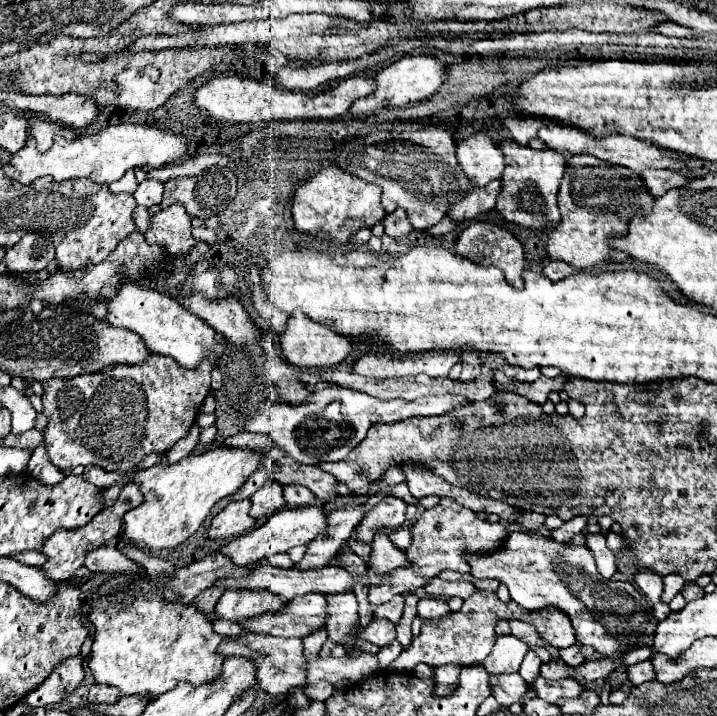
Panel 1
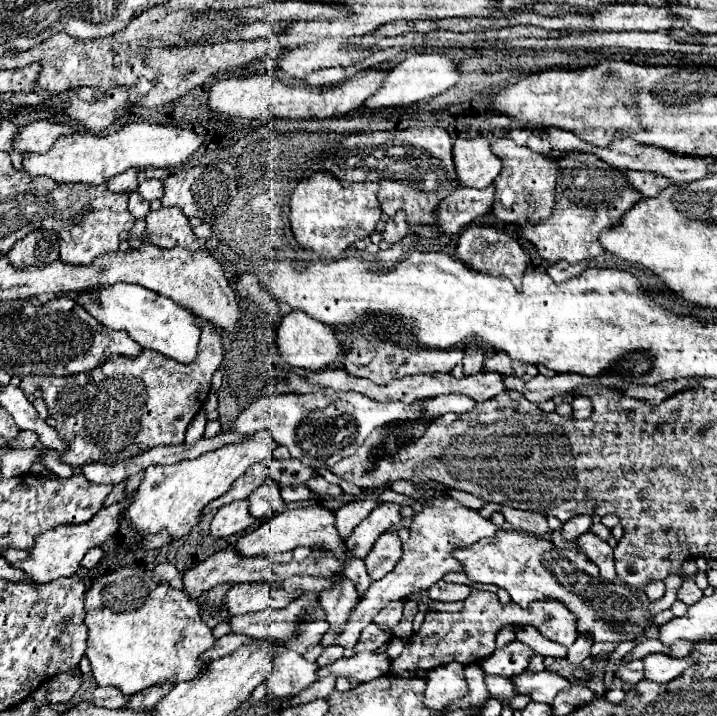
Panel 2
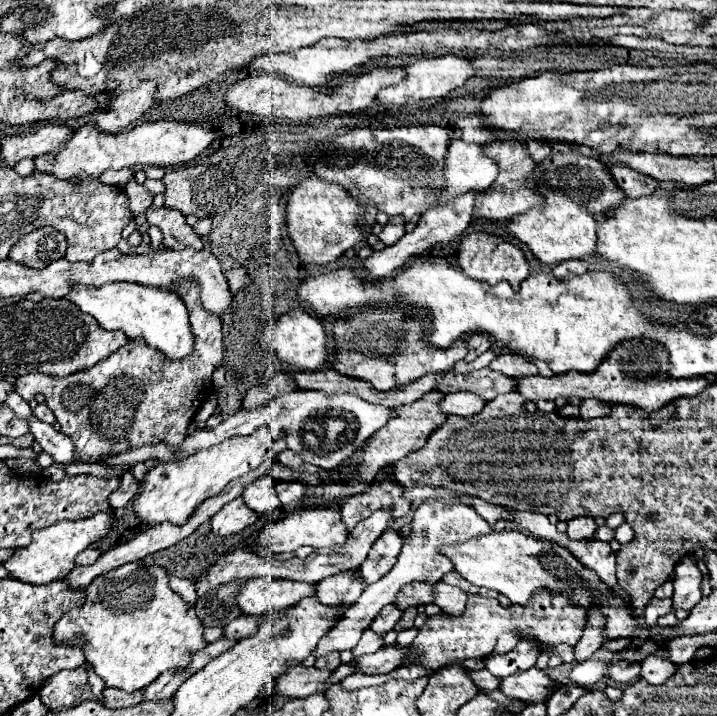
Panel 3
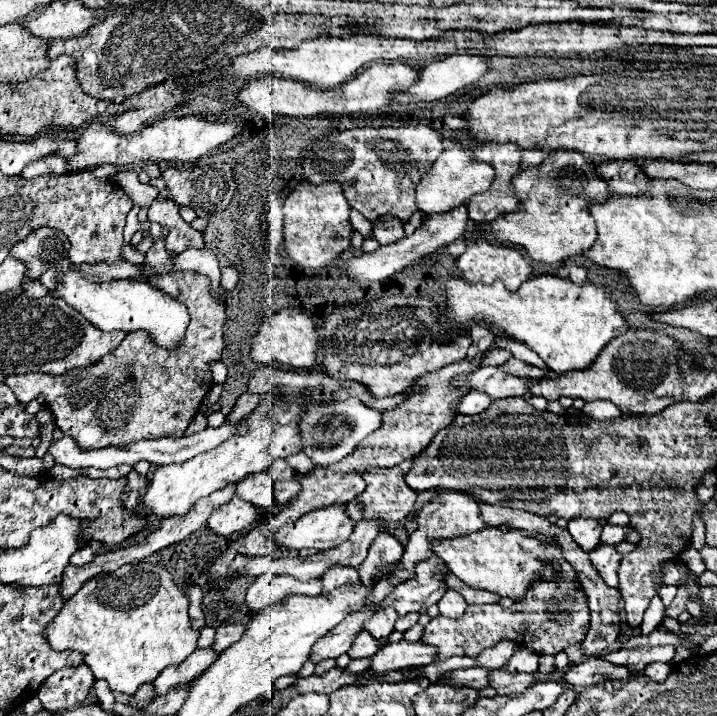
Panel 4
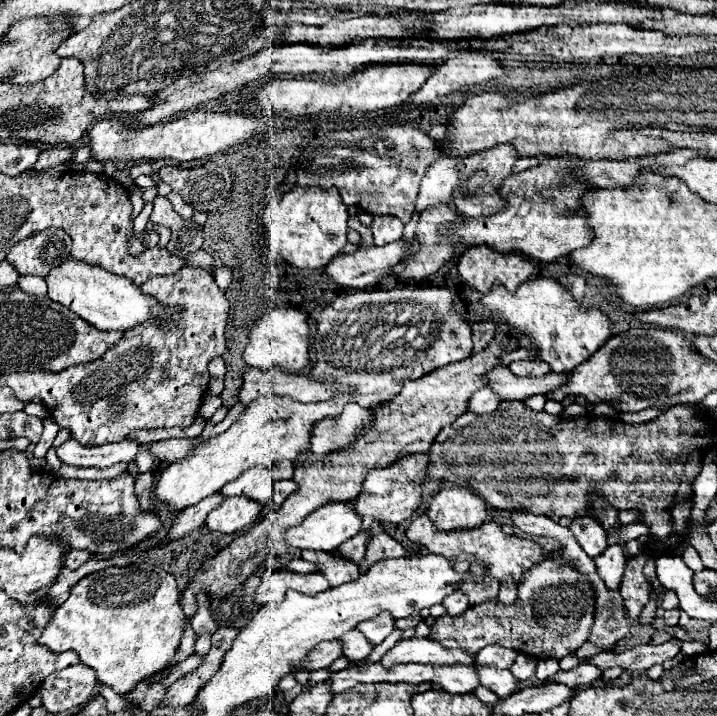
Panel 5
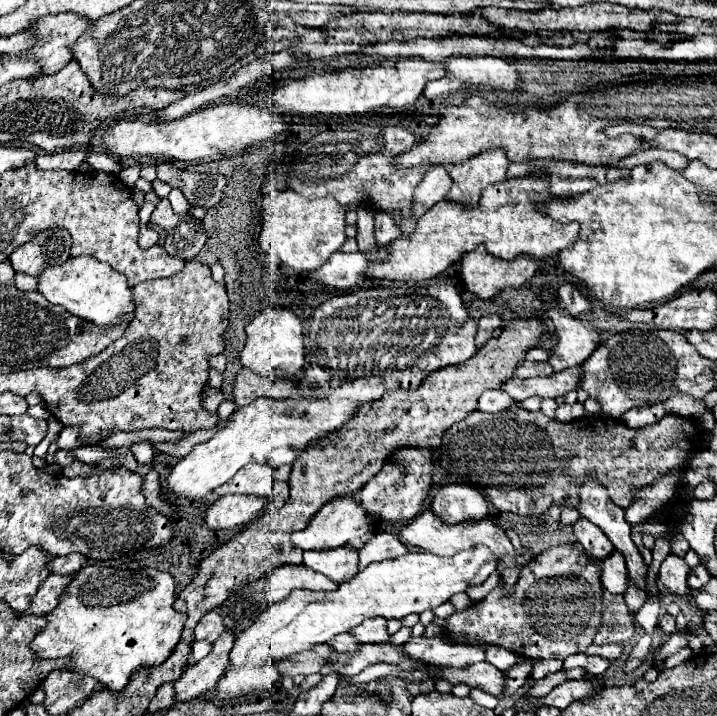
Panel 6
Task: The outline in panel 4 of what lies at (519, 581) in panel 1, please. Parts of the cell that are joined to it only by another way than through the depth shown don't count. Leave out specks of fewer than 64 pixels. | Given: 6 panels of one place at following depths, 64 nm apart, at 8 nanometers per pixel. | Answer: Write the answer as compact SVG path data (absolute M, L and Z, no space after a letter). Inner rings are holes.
M486 526L476 534L432 540L430 548L448 564L450 572L456 574L462 582L470 584L472 588L482 588L500 596L510 596L514 600L522 600L530 584L538 578L554 578L554 574L558 574L562 578L578 582L574 568L564 560L562 550L556 544L546 544L518 530L504 532L496 526Z

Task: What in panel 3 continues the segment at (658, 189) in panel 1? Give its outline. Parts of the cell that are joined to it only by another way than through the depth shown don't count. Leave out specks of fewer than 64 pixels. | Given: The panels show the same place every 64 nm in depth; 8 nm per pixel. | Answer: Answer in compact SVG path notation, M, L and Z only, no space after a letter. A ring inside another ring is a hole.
M608 164L608 172L610 176L614 176L616 186L628 196L628 198L640 198L640 196L648 196L656 190L658 182L650 176L644 176L636 170L632 170L626 164Z

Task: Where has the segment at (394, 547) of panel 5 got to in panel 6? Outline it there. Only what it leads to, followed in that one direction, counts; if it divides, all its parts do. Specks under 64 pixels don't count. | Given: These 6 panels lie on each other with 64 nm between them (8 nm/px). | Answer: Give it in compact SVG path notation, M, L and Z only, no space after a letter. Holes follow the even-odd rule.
M388 532L374 534L366 542L366 546L360 548L360 570L364 570L372 562L400 558L400 556L403 556L407 552L408 548L406 544L402 544L398 536L388 534Z

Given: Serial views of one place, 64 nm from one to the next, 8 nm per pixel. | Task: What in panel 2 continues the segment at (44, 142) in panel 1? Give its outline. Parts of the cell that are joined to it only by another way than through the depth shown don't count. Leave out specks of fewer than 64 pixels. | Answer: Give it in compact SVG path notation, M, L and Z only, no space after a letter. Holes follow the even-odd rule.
M40 120L18 130L16 144L12 144L12 150L18 154L28 154L28 152L44 154L54 146L54 142L60 136L66 136L66 134L72 134L72 128L68 124Z

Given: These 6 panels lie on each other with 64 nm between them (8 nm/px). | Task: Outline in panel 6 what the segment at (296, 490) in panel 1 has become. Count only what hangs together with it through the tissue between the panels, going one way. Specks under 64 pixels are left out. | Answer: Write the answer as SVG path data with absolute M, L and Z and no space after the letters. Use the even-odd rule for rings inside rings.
M274 482L270 502L272 502L276 508L280 508L280 506L288 500L288 496L290 496L290 486L288 486L288 482Z

